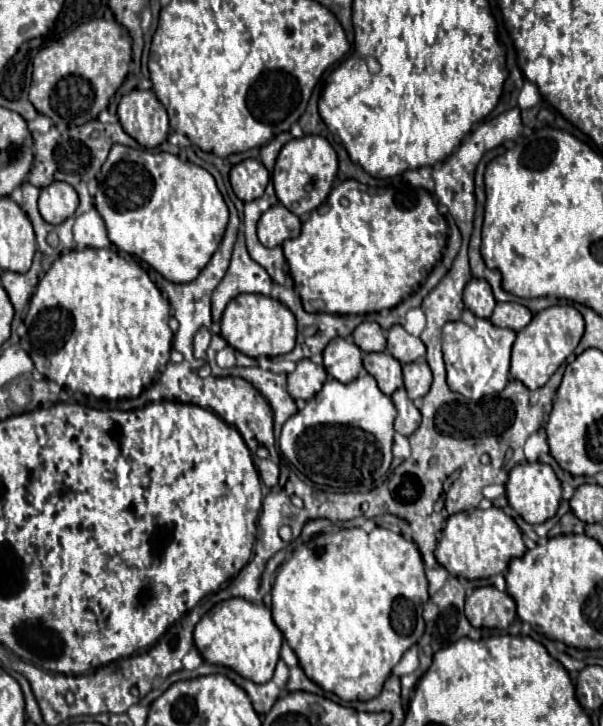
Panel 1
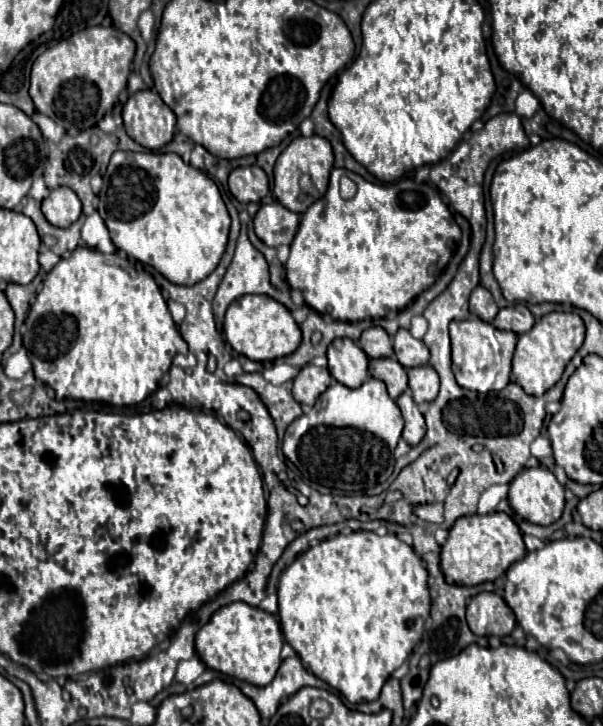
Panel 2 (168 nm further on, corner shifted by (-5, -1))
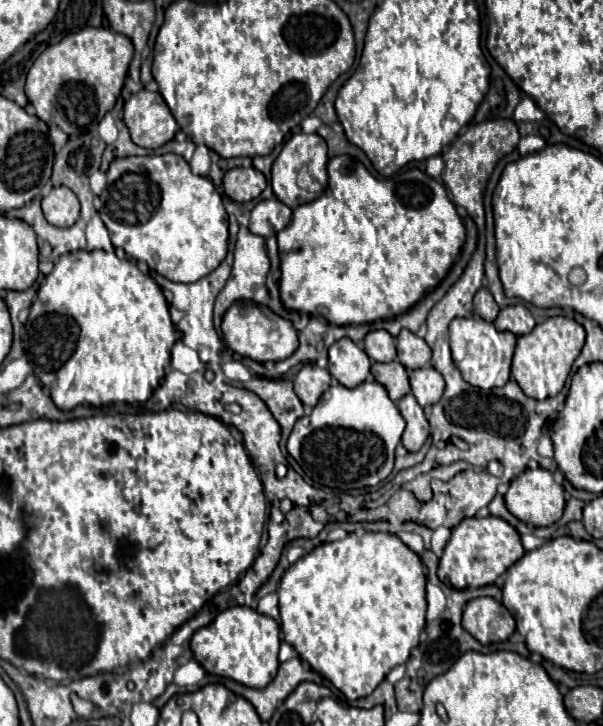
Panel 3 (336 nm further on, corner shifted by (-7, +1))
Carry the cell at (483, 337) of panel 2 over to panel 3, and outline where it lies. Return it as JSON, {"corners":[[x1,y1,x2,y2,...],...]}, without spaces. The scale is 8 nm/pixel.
{"corners":[[478,316,454,318,450,322,450,348,452,360,468,384,476,388,496,388,510,380,510,364,516,348,516,336,512,332,500,332,494,324]]}

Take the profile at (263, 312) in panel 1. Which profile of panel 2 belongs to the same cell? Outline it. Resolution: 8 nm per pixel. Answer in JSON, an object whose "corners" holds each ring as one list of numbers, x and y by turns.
{"corners":[[242,296,234,300,234,304,230,304,230,308,226,310,224,336,226,336,226,342,238,354,256,362,290,356,300,346,300,340,302,340,302,332,294,322,292,314,288,312,288,308,268,296]]}

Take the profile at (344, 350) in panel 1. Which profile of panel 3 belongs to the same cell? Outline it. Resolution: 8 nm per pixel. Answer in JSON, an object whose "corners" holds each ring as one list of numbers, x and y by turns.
{"corners":[[342,338,330,346,328,372,346,388,356,388,370,376,370,358,350,338]]}

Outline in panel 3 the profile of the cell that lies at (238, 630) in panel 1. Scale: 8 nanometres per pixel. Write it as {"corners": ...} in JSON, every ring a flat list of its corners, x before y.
{"corners":[[232,606,220,612,208,626,196,630,190,648,206,672,232,678,250,688,264,688,276,676,280,666,280,626,274,618,258,614,248,606]]}

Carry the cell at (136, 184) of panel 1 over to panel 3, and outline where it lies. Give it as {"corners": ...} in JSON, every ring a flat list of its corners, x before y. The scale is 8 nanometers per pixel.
{"corners":[[178,154,114,158,114,160,110,162,110,168,108,168,106,174,108,174,108,188,106,188,106,192,102,194,100,218,102,218,102,222,106,224,106,228,110,230,110,238,112,238,112,244,114,244,116,248,122,248,122,250,126,252,126,256,130,256,130,258,134,258,134,260,144,260,150,270,156,270,158,274,166,276,166,278,172,280,172,282,196,282,196,280,200,280,202,276,206,276,206,274,210,274,212,270,218,268,218,264,224,260,224,256,226,256,226,252,228,252,228,214,226,214,226,210,224,210,222,196,216,192,216,188,214,188,214,184,212,184,210,178,192,174,188,162,186,162,182,156,178,156]]}

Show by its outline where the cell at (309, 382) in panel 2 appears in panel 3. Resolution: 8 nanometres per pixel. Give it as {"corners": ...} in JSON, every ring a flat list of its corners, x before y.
{"corners":[[304,364,294,378,294,392,306,406,316,406,324,390,330,386,330,374,326,368]]}

